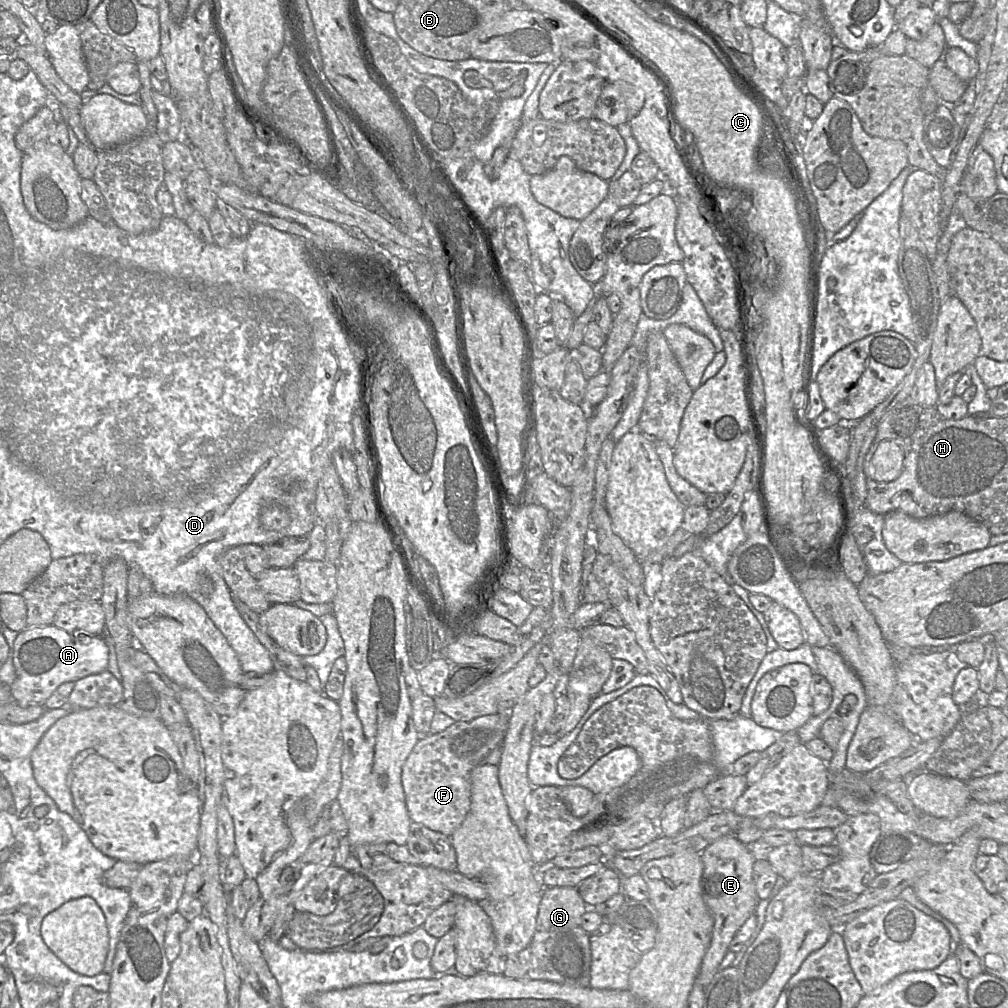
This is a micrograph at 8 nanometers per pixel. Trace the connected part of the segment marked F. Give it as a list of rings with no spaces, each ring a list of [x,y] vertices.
[[[507,714],[484,715],[470,721],[456,721],[444,731],[418,740],[403,765],[401,775],[411,821],[452,836],[470,809],[471,772],[496,748],[501,747],[502,754],[508,722]]]

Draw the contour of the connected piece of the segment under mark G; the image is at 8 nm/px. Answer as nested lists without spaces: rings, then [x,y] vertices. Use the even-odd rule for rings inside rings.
[[[546,887],[540,902],[536,930],[530,944],[523,950],[507,956],[504,975],[516,980],[545,980],[580,987],[590,986],[590,936],[581,926],[582,915],[588,907],[575,887]]]

